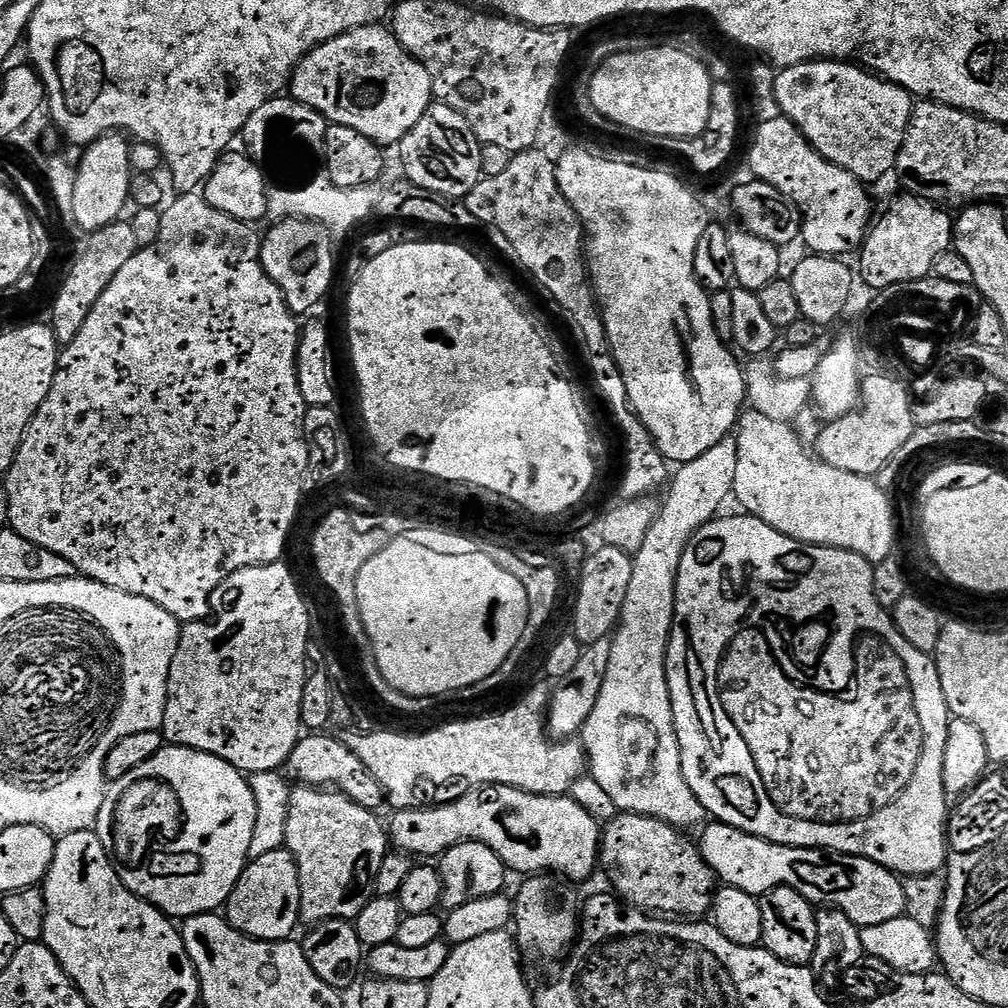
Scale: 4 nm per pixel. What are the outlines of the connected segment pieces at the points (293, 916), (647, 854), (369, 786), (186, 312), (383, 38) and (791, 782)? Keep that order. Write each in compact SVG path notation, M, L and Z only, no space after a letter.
M284 848L249 859L226 905L226 919L242 934L255 940L286 940L300 919L298 866Z
M625 812L623 814L616 814L609 824L605 823L602 828L602 835L600 837L600 858L599 863L602 865L602 872L608 875L608 880L613 884L615 895L621 901L627 902L633 908L639 908L649 914L667 914L672 918L704 918L711 913L712 898L718 887L716 873L713 872L712 867L702 858L699 847L695 843L692 844L687 840L685 833L681 829L672 827L664 820L655 820L652 816L636 816L632 812Z
M304 734L294 746L286 765L286 772L297 785L311 786L313 788L326 788L340 792L346 798L350 798L358 806L363 808L379 809L379 804L385 803L386 797L382 786L362 766L354 750L342 746L342 742L335 735L328 734Z
M180 194L175 198L177 200L168 209L166 207L163 209L162 230L158 230L156 241L150 246L136 251L134 258L130 258L130 262L126 262L126 266L122 266L122 270L118 270L118 274L114 274L114 282L110 282L110 286L106 286L106 290L102 290L102 298L98 298L98 302L94 302L94 310L90 310L90 314L86 314L86 322L82 322L82 330L78 330L74 342L63 345L56 361L56 373L54 374L54 382L50 386L50 394L46 394L46 402L42 402L42 406L34 414L34 418L22 438L20 448L16 452L14 462L6 473L8 481L3 481L2 486L8 491L8 524L18 534L22 534L22 538L30 538L30 542L34 542L46 550L54 550L54 554L66 558L66 562L74 565L79 575L87 576L89 580L97 580L114 590L134 594L138 598L146 598L150 602L162 606L162 610L169 612L175 620L191 622L205 619L212 591L227 576L243 568L274 564L285 559L284 547L288 544L292 523L295 522L296 515L300 512L300 495L306 492L304 475L308 470L310 461L310 444L304 433L306 405L302 398L302 390L298 386L298 374L296 373L296 355L300 345L301 325L296 324L297 317L286 306L286 298L282 294L282 290L278 290L276 283L268 277L266 270L260 265L261 237L258 232L256 236L257 229L251 224L242 223L238 218L230 218L230 214L222 214L222 210L214 210L214 206L210 206L210 202L206 202L203 195Z
M371 24L365 28L355 28L338 38L330 38L310 50L296 63L290 79L291 99L310 106L315 112L321 112L329 124L350 126L358 134L366 134L375 144L381 146L399 145L405 134L418 126L418 118L434 102L430 74L423 66L396 41L387 27Z
M721 514L715 520L703 524L690 538L690 542L682 554L682 562L678 566L676 609L672 619L672 637L668 639L666 678L668 679L668 689L672 699L672 713L674 714L674 726L678 734L678 746L682 754L682 774L686 778L690 790L694 790L698 802L702 802L705 813L713 821L729 824L738 830L749 832L752 836L761 836L762 839L775 844L785 844L795 848L822 848L830 852L845 852L851 856L870 858L901 877L925 876L931 872L940 872L945 867L950 855L945 839L945 829L948 826L950 815L950 805L948 806L950 797L944 790L944 779L942 778L950 713L946 702L946 694L942 694L942 678L938 678L935 659L929 653L914 650L914 646L910 646L910 642L906 642L906 638L902 638L902 634L898 634L891 615L874 598L873 565L869 564L866 558L841 548L821 548L818 544L803 544L778 530L774 530L774 526L766 526L766 522L762 522L757 516L739 515L727 516L727 514Z

